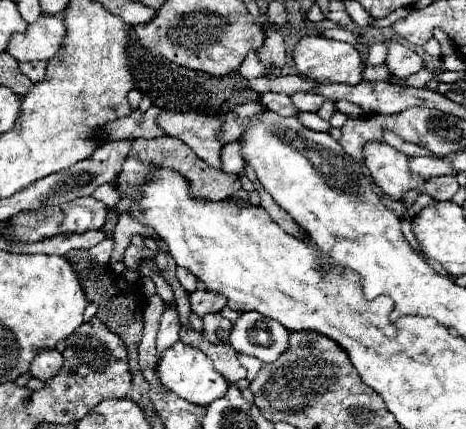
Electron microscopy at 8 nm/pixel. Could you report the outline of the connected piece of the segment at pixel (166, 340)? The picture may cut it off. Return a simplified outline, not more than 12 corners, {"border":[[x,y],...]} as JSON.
{"border":[[165,305],[161,315],[157,353],[179,341],[179,313]]}

